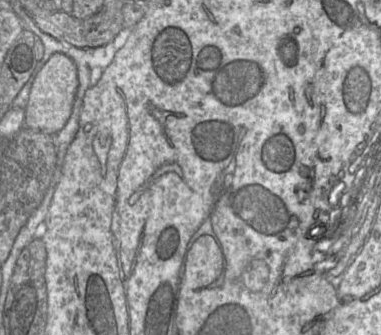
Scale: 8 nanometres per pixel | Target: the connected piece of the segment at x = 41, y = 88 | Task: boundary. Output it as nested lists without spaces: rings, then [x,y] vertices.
[[[54,53],[36,75],[25,107],[24,125],[32,130],[54,135],[68,122],[78,89],[78,70],[71,58]]]

